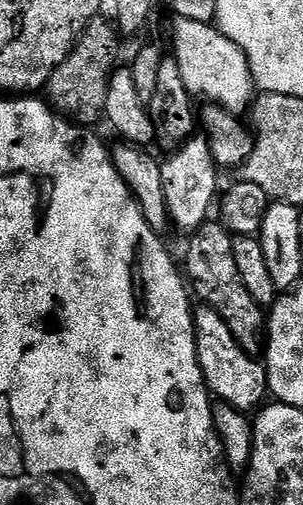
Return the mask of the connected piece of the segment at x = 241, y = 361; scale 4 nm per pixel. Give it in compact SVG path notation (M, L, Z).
M199 306L194 309L193 315L197 358L203 381L207 384L207 391L216 401L228 404L239 412L254 413L269 396L266 367L256 357L241 350L241 346L237 346L237 338L229 334L229 326L225 326L217 310Z

